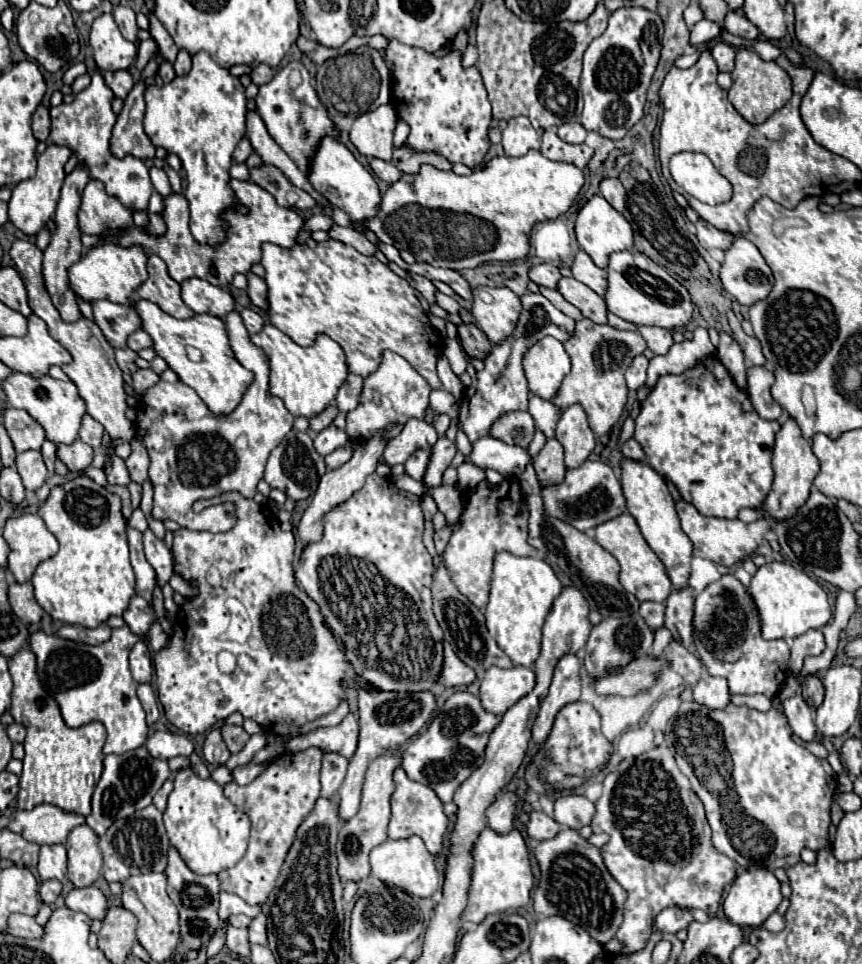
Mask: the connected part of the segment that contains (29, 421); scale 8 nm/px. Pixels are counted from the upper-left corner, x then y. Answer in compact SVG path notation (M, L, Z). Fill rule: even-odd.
M6 409L4 411L4 427L14 443L16 453L28 449L40 449L44 443L44 429L22 409Z

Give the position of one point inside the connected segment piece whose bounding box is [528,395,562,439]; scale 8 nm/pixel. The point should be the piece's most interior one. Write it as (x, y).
(546, 414)

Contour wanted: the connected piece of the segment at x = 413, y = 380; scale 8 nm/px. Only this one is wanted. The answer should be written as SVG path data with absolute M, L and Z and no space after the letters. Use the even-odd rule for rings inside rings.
M386 351L380 367L364 379L364 391L360 395L358 407L346 415L346 433L350 441L366 441L378 431L384 431L388 425L404 425L410 417L424 419L430 405L430 391L432 387L406 359L394 351ZM376 397L380 403L376 403Z

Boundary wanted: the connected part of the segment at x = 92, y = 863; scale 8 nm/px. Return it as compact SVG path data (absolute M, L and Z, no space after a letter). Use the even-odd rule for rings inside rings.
M78 825L70 831L68 841L68 879L74 887L90 887L102 869L102 853L98 849L98 835L90 827Z

